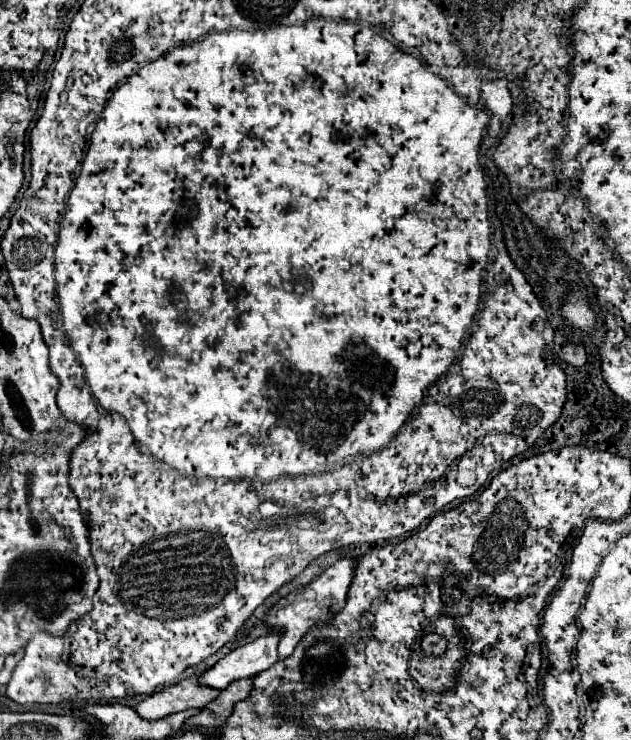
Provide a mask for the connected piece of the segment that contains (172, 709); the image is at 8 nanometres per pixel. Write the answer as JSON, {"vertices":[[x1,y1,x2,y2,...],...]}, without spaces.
{"vertices":[[190,675,184,681,166,687,136,705,136,713,148,721,156,721,186,709,202,709,218,697,220,691,198,683,198,675]]}

